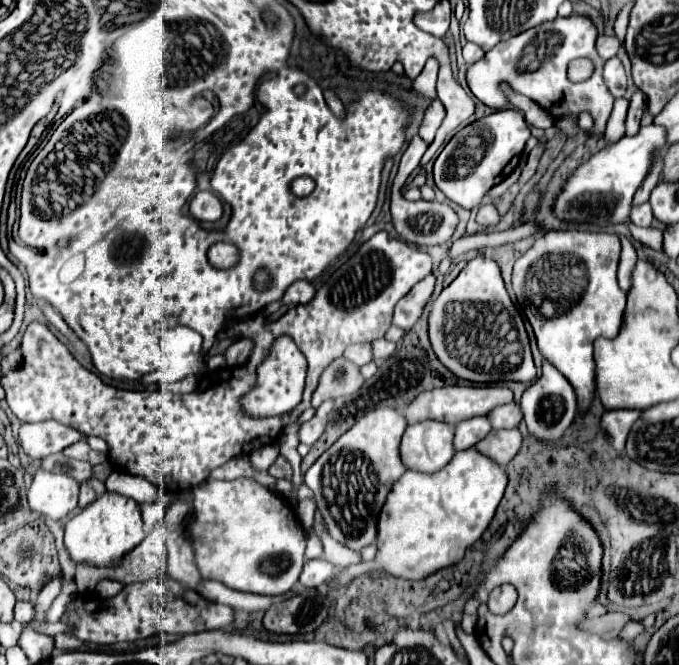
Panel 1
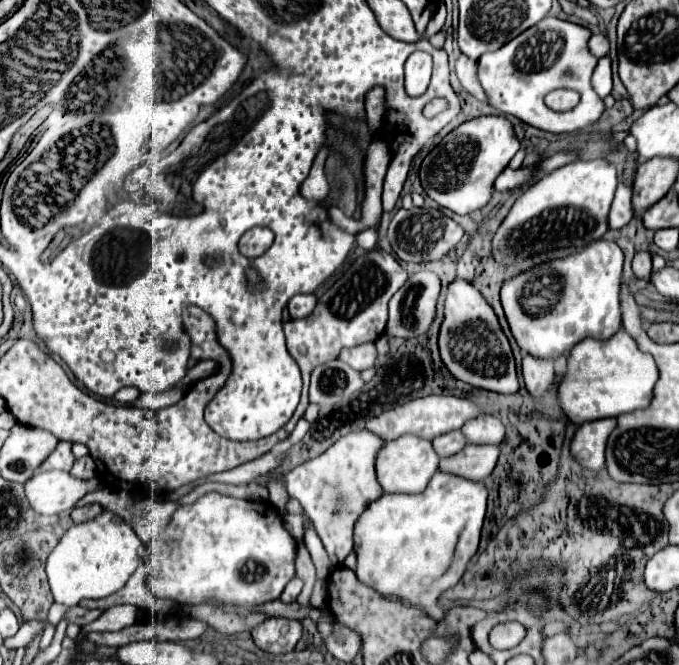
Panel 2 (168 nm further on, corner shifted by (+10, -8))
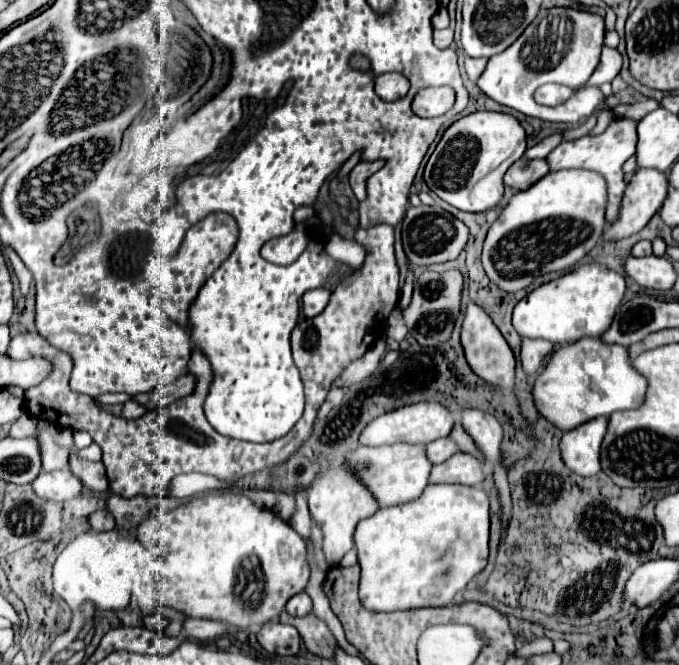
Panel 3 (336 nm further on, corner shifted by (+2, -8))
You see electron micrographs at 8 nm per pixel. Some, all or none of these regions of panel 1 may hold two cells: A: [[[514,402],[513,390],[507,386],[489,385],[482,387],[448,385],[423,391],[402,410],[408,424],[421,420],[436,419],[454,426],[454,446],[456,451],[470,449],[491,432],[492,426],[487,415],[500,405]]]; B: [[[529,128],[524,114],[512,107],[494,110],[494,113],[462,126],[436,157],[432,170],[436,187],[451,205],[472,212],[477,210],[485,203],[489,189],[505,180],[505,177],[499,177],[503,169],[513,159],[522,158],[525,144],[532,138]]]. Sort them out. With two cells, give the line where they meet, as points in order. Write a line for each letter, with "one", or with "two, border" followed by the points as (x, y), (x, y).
A: two, border (486, 416), (481, 414), (466, 418), (454, 426)
B: one

